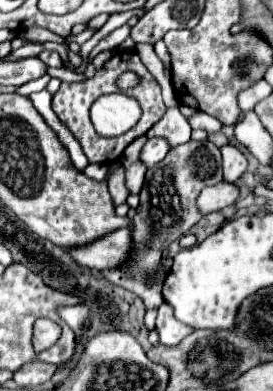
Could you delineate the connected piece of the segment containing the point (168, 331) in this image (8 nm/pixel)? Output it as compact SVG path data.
M163 304L159 308L157 314L157 332L159 332L159 342L165 346L175 346L179 344L187 334L191 334L193 330L189 330L189 326L181 326L181 322L177 322L173 318L173 310L169 304Z

